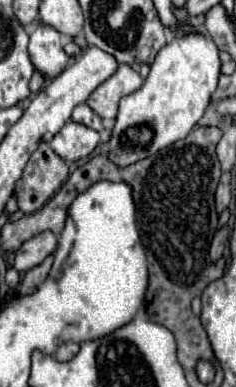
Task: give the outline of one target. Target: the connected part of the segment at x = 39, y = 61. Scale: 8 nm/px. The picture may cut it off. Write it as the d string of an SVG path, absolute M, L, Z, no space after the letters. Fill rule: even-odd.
M39 24L39 28L31 34L29 56L35 70L47 80L57 78L69 62L69 56L63 50L61 34L43 24Z

